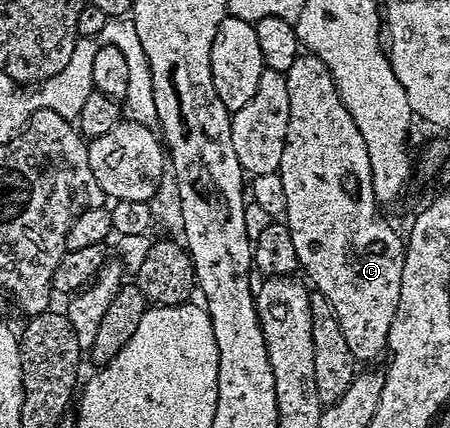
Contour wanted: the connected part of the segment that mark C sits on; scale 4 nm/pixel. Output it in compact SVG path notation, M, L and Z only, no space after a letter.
M303 52L296 57L292 67L288 68L285 74L288 83L288 135L284 143L284 155L280 155L280 167L277 172L282 177L284 187L291 198L310 197L310 221L287 220L285 224L288 231L291 232L301 272L306 272L310 276L311 282L309 281L309 284L320 295L324 295L324 299L328 299L328 303L340 323L340 331L344 331L348 351L352 351L355 362L370 361L373 357L380 356L381 353L383 356L388 331L392 327L392 315L396 315L396 303L400 303L400 271L404 271L404 259L406 258L404 241L400 233L398 237L397 231L378 214L380 206L372 191L372 167L368 163L368 149L364 147L364 139L361 138L360 131L356 131L356 123L352 123L352 115L348 115L348 107L344 107L344 103L336 91L336 83L332 79L328 67L313 53Z

